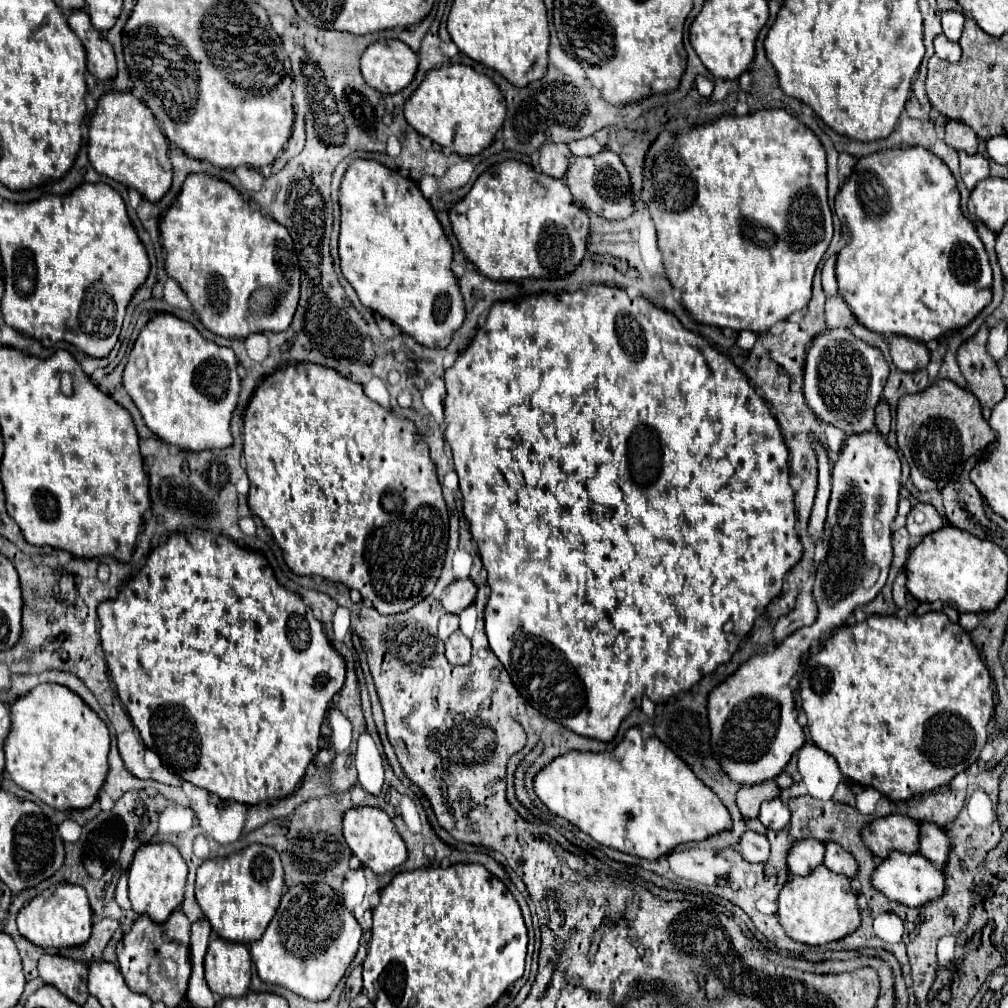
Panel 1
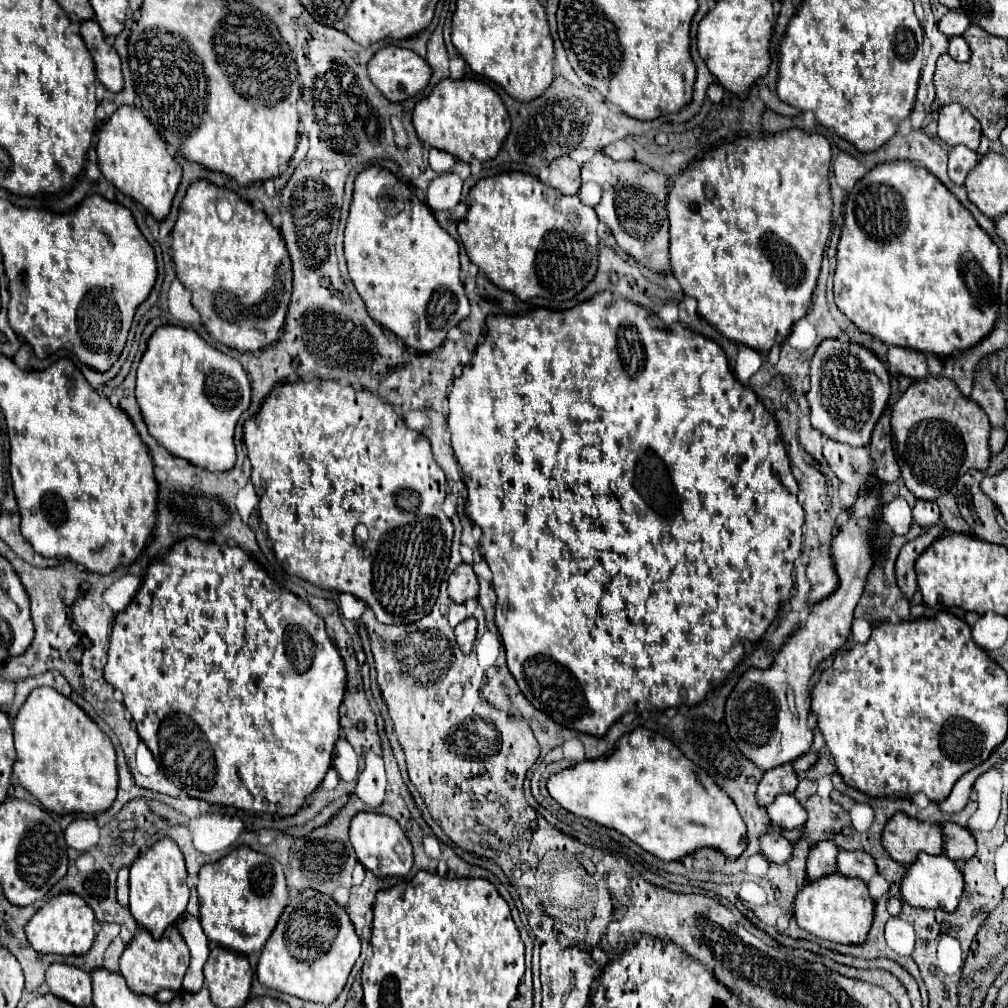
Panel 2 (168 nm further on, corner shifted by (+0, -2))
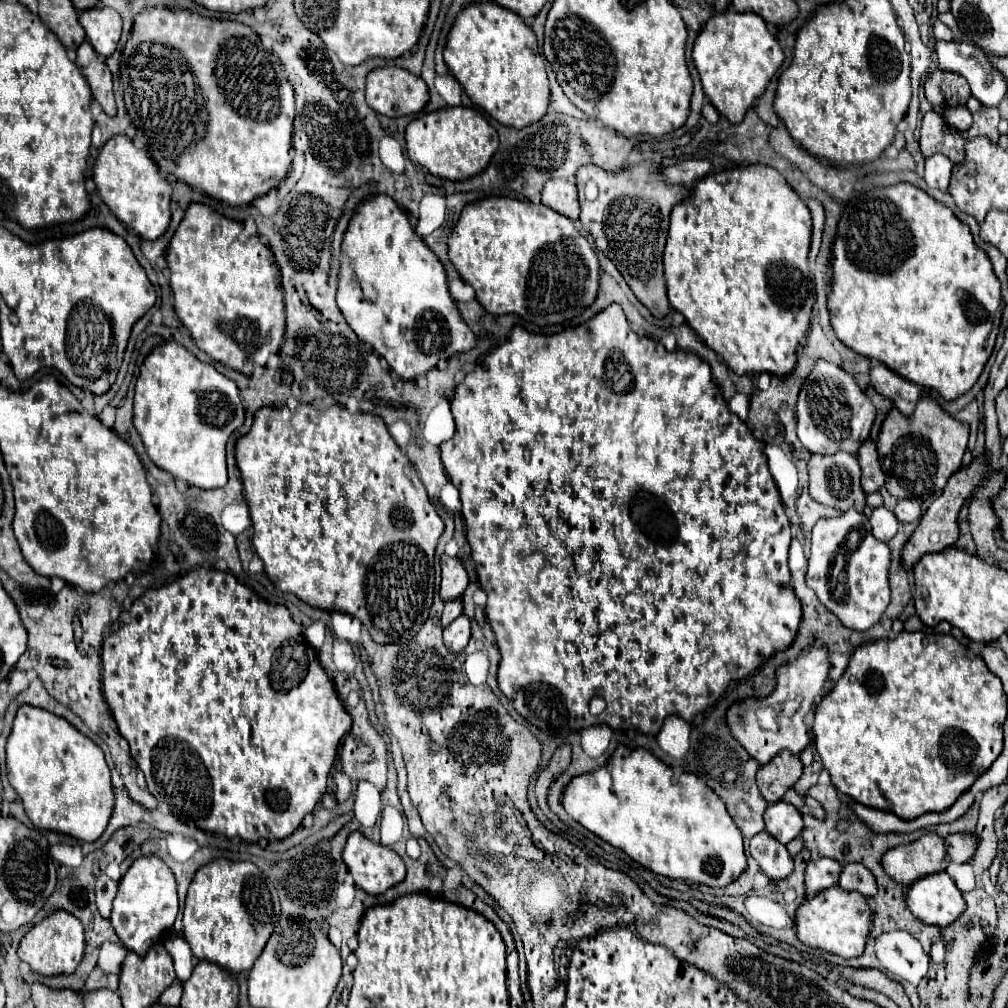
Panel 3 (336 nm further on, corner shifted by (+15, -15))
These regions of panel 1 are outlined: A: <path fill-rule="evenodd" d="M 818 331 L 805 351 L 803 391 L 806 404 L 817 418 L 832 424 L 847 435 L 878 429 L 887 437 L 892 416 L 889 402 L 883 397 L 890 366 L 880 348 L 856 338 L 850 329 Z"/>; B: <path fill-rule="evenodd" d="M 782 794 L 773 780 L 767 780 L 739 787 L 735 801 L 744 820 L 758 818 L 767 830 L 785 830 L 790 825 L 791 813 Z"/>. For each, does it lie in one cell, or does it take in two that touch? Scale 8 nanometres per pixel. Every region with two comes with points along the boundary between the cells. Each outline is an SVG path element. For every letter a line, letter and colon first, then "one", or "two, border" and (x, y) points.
A: two, border (882, 396), (874, 409), (874, 425), (876, 427)
B: two, border (781, 796), (766, 799), (760, 805), (757, 817)

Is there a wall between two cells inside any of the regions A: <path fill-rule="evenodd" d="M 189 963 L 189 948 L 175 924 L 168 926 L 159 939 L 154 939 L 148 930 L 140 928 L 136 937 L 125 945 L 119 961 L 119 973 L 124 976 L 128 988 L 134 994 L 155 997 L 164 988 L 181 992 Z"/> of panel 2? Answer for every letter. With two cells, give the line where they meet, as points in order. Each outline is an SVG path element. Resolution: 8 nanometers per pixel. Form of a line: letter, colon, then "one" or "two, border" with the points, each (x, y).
A: one

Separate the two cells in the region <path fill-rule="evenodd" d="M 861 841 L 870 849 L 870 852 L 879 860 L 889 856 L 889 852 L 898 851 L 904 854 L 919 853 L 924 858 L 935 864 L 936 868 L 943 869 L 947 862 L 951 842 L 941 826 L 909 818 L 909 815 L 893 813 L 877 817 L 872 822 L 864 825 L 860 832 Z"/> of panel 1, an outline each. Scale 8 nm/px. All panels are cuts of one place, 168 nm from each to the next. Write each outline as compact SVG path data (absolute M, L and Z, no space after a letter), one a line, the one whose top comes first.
M901 813L884 815L864 825L860 837L879 860L892 851L915 854L919 848L919 822Z
M921 821L919 823L919 848L921 854L935 864L936 868L943 869L947 862L951 842L941 826Z

